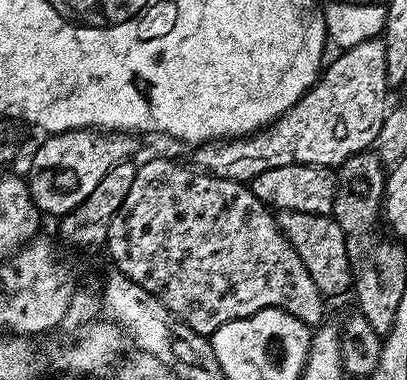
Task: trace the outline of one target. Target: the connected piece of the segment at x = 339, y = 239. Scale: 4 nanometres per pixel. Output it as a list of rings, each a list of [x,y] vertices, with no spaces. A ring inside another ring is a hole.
[[[310,212],[276,213],[277,227],[295,246],[299,258],[303,258],[303,266],[307,266],[307,274],[315,278],[315,286],[319,286],[322,296],[332,298],[340,292],[348,293],[353,287],[353,267],[349,264],[349,255],[345,245],[345,232],[332,215],[316,216]]]

